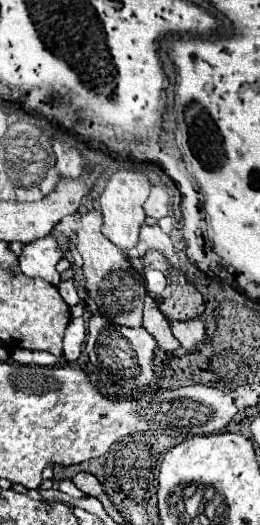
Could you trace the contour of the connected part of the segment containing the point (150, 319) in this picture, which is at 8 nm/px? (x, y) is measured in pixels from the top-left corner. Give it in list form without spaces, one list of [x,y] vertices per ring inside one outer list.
[[[147,295],[145,297],[145,309],[143,309],[143,327],[155,337],[157,345],[163,349],[163,351],[175,351],[179,349],[179,341],[173,337],[171,333],[171,325],[169,325],[169,319],[159,311],[159,307],[155,305],[155,301]]]

